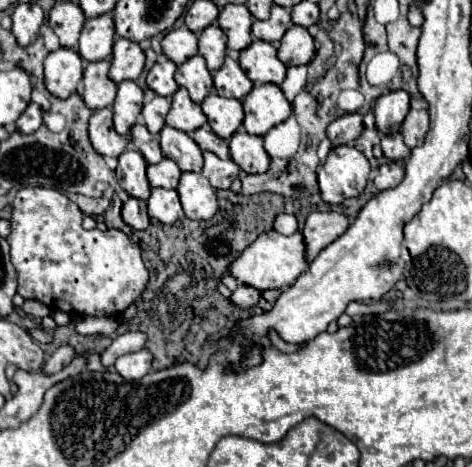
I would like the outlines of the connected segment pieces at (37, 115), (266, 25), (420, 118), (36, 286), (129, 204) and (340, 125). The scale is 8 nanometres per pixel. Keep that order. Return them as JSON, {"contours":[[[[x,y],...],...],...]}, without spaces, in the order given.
{"contours":[[[[29,104],[27,110],[17,120],[19,132],[35,132],[43,124],[43,108],[39,104]]],[[[273,6],[269,20],[255,20],[253,22],[253,36],[267,42],[279,42],[283,34],[293,26],[291,22],[291,10],[283,6]]],[[[411,110],[407,114],[407,118],[403,120],[403,126],[401,126],[403,140],[409,148],[415,148],[415,146],[423,144],[427,130],[429,130],[427,110]]],[[[21,188],[13,200],[11,234],[7,238],[11,246],[11,262],[17,270],[19,288],[17,294],[33,298],[49,308],[63,312],[77,312],[87,316],[121,316],[145,290],[149,272],[141,260],[139,246],[121,230],[85,230],[81,226],[83,212],[65,194],[51,188]]],[[[129,198],[123,204],[123,220],[135,228],[135,230],[145,230],[149,226],[149,216],[147,216],[147,202],[139,198]]],[[[359,112],[343,114],[341,118],[337,118],[335,122],[331,122],[327,126],[327,136],[331,138],[333,146],[349,144],[349,142],[357,140],[361,132],[363,132],[363,114],[359,114]]]]}

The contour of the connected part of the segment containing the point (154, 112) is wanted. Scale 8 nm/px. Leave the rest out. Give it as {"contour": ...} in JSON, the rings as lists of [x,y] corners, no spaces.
{"contour":[[[155,96],[151,102],[147,102],[143,106],[143,114],[141,114],[143,116],[143,124],[147,126],[147,130],[153,136],[159,134],[161,128],[165,126],[165,116],[167,116],[169,108],[171,108],[171,102],[165,96]]]}

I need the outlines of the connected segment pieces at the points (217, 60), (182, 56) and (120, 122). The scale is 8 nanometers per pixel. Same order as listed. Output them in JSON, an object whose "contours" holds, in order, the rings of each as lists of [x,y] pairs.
{"contours":[[[[217,24],[207,26],[199,34],[199,54],[207,60],[211,74],[215,74],[223,66],[223,58],[227,54],[227,36]]],[[[183,26],[167,32],[167,36],[161,42],[161,48],[163,54],[175,64],[183,64],[197,54],[197,36],[187,26]]],[[[123,80],[113,104],[113,122],[119,134],[129,134],[143,106],[143,90],[133,80]]]]}

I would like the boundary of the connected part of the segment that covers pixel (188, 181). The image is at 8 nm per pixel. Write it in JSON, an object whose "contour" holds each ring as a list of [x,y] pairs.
{"contour":[[[185,172],[177,186],[181,206],[191,220],[209,220],[217,212],[217,190],[203,174]]]}

